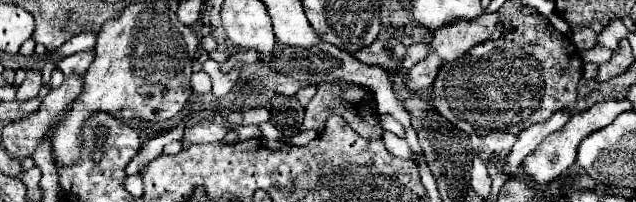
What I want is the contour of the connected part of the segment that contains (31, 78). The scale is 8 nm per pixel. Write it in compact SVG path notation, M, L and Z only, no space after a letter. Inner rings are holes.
M28 70L24 84L18 86L18 90L16 90L16 100L24 102L24 100L30 100L30 98L36 98L38 92L40 92L40 88L42 88L40 72L38 74L30 74L30 70Z

